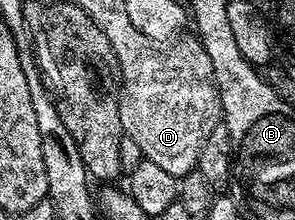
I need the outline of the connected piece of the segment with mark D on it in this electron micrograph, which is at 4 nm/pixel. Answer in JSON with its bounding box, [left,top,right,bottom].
[118,35,223,178]

